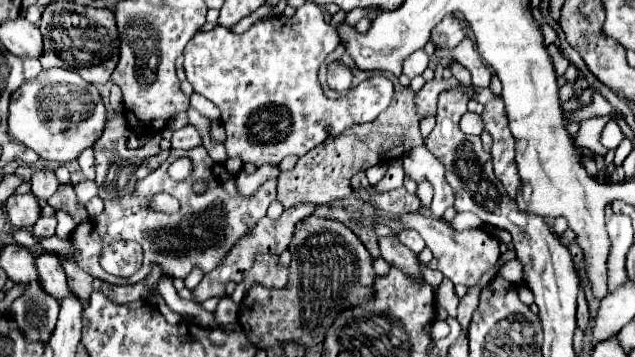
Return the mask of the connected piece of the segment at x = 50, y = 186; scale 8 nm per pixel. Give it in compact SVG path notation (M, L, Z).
M40 170L40 172L34 172L30 176L30 188L32 188L32 194L38 196L40 200L48 200L56 188L58 188L58 180L54 176L52 170Z

